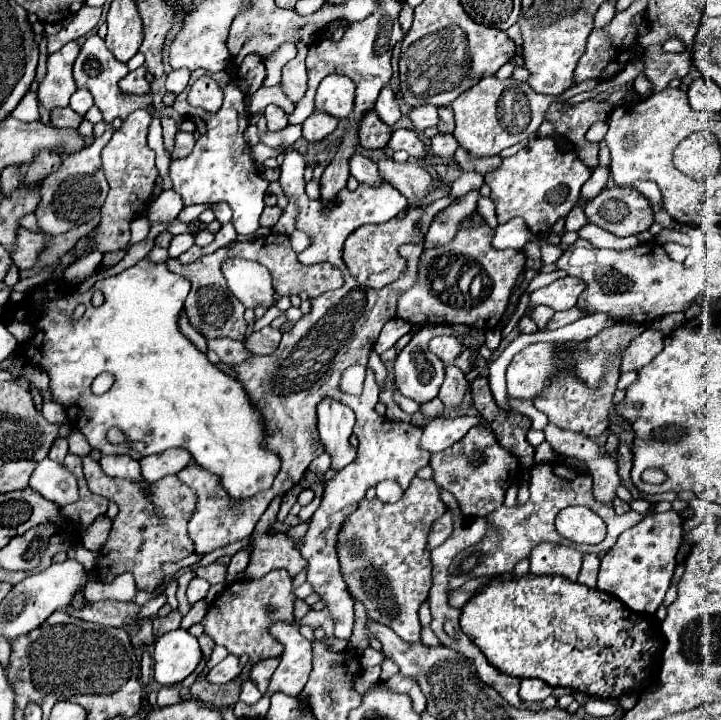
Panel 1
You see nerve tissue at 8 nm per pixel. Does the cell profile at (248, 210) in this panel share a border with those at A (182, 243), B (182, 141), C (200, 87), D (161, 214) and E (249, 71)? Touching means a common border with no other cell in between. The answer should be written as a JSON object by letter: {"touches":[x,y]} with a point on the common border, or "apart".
{"A":"apart","B":{"touches":[186,155]},"C":{"touches":[201,106]},"D":{"touches":[179,195]},"E":{"touches":[240,87]}}

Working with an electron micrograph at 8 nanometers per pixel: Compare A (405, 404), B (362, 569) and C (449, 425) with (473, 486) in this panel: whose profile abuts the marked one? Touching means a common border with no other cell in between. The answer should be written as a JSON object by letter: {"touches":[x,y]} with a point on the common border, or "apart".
{"A":"apart","B":{"touches":[436,483]},"C":{"touches":[455,442]}}

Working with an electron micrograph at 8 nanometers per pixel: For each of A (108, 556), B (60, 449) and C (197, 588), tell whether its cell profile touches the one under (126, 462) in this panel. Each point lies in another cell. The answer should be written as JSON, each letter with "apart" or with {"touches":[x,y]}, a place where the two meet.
{"A":{"touches":[117,476]},"B":"apart","C":"apart"}

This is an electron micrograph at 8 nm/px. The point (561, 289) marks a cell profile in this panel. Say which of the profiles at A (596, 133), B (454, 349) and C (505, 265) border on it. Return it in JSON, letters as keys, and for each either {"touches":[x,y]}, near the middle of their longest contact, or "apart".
{"A":"apart","B":"apart","C":"apart"}

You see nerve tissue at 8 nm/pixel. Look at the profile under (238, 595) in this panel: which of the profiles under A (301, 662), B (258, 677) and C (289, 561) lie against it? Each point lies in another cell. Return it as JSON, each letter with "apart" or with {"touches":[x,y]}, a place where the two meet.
{"A":{"touches":[275,637]},"B":{"touches":[266,658]},"C":{"touches":[269,571]}}

